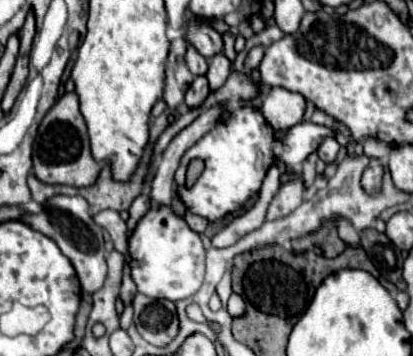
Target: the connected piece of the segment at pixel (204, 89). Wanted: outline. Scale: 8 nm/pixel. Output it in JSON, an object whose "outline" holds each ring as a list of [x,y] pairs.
{"outline":[[[196,77],[194,83],[190,85],[188,93],[186,93],[186,107],[188,109],[196,109],[196,107],[202,107],[202,103],[206,101],[206,97],[210,95],[210,89],[208,89],[208,81],[206,77]]]}

